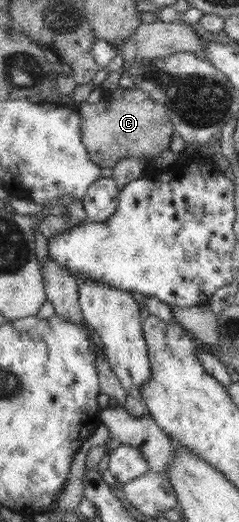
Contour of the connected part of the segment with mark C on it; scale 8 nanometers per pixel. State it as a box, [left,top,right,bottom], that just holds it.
[78,86,174,168]

